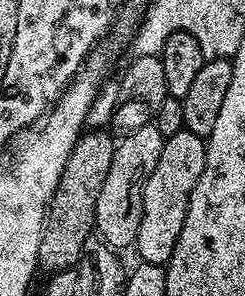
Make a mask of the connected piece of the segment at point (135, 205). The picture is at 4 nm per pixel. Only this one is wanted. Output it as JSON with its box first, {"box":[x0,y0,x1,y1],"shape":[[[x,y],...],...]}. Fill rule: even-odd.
{"box":[95,126,163,248],"shape":[[[142,126],[137,132],[122,135],[116,141],[113,152],[113,164],[109,164],[109,172],[105,175],[105,184],[97,192],[97,212],[95,213],[95,230],[104,243],[112,248],[130,247],[137,236],[137,228],[141,224],[143,211],[143,185],[145,180],[157,168],[157,160],[161,160],[163,134],[155,127]]]}

